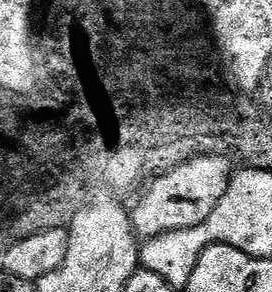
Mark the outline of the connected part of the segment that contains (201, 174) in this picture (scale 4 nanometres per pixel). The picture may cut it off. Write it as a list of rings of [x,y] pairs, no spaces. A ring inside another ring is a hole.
[[[227,156],[197,157],[189,162],[183,162],[177,169],[154,180],[136,201],[137,209],[132,209],[134,232],[138,237],[152,238],[175,230],[199,226],[199,222],[207,219],[211,210],[219,206],[223,194],[227,194],[229,181],[235,175],[235,168],[229,164],[233,165]]]

